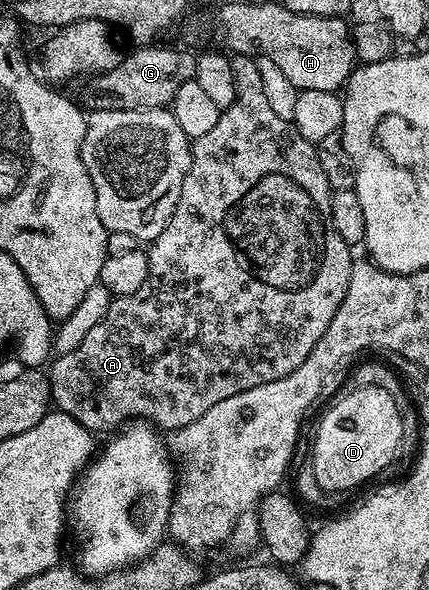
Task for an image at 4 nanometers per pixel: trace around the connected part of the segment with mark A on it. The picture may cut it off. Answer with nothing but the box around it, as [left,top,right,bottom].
[47,53,354,431]

